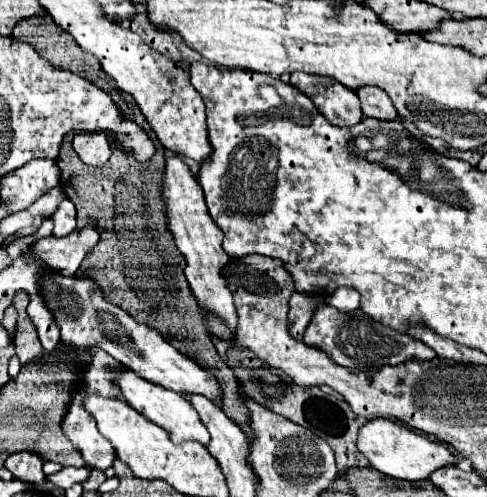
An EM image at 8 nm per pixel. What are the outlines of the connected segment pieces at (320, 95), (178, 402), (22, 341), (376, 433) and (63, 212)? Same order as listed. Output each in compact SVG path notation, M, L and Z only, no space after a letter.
M292 73L290 85L306 95L314 107L336 127L352 127L362 119L356 91L344 89L344 85L336 81L324 81L324 77L308 77L306 73Z
M118 371L118 379L116 385L122 389L122 397L124 401L134 407L138 413L142 413L146 419L150 419L152 423L160 425L162 429L166 429L170 433L172 443L182 445L186 441L198 441L200 445L208 447L210 443L210 433L204 427L204 423L200 421L196 409L184 399L180 397L180 393L172 393L170 389L160 389L160 385L150 385L148 381L140 379L136 373L132 371Z
M16 293L12 305L16 305L16 311L18 311L18 331L14 337L16 357L20 359L22 365L26 365L42 353L42 345L38 341L38 335L36 335L32 321L28 321L28 315L26 315L28 293Z
M390 419L368 421L360 429L358 449L370 461L372 469L378 469L388 477L404 479L404 481L422 481L422 479L428 479L436 469L456 465L456 457L446 445L438 441L430 441L430 437L414 433L406 425L402 423L398 425L396 421L390 421Z
M64 199L52 217L54 221L54 237L66 237L76 229L76 209L74 204L68 199Z

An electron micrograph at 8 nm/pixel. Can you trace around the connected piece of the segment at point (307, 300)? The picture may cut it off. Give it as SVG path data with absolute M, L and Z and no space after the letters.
M292 293L290 297L290 311L288 311L288 331L294 339L302 339L304 329L310 323L310 317L318 305L318 299L308 293Z

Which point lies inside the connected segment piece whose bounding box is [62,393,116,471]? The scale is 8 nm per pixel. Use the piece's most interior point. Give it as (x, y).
(79, 426)

